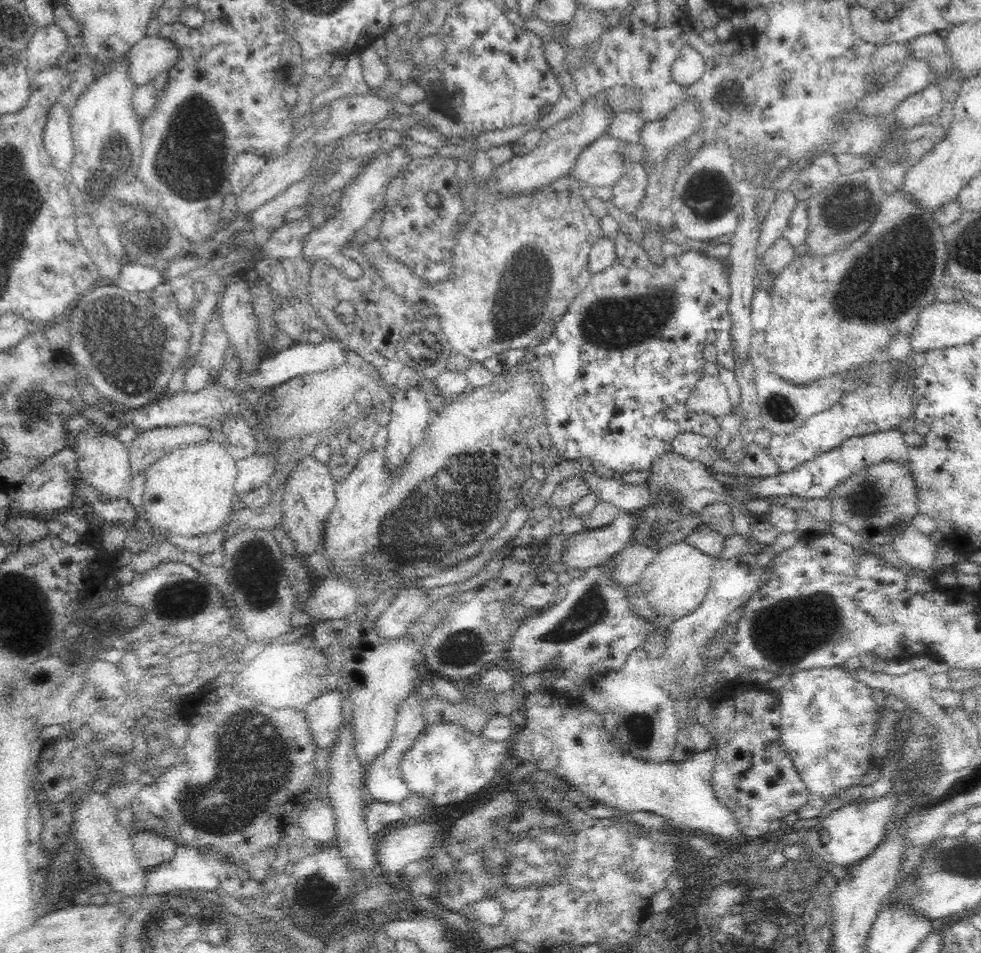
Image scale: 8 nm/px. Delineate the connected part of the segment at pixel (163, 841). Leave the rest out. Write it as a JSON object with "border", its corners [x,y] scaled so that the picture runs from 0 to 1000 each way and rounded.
{"border":[[[157,873],[133,874],[139,901],[151,913],[178,900],[180,886]]]}

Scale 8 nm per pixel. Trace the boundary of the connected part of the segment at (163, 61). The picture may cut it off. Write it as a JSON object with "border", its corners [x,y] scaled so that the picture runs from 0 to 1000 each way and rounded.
{"border":[[[149,36],[131,52],[133,83],[138,91],[145,90],[161,79],[171,78],[182,61],[181,49],[173,41],[163,36]]]}

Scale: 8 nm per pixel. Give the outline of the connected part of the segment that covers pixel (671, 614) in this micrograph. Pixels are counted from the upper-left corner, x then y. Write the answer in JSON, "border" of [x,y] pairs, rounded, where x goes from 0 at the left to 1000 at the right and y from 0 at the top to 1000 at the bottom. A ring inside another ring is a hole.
{"border":[[[699,566],[686,569],[674,575],[665,590],[657,594],[649,614],[656,620],[674,653],[693,651],[706,644],[721,624],[725,614],[727,590],[728,584],[703,572]]]}

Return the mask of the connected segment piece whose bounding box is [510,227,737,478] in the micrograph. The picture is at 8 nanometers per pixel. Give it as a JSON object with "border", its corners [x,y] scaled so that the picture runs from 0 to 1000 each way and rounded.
{"border":[[[635,238],[630,243],[630,246],[628,246],[627,255],[628,273],[626,273],[624,279],[621,279],[618,283],[616,283],[616,285],[602,289],[599,300],[596,300],[595,304],[593,304],[591,308],[585,314],[585,317],[582,317],[579,320],[579,325],[577,325],[571,336],[567,338],[567,342],[565,342],[565,344],[561,344],[561,346],[565,346],[563,350],[558,350],[552,359],[546,359],[546,361],[544,361],[546,365],[544,365],[543,363],[539,367],[536,367],[535,369],[530,370],[520,377],[520,383],[522,384],[522,388],[520,388],[520,390],[526,390],[526,386],[528,386],[528,384],[531,384],[531,386],[539,386],[539,388],[543,390],[543,395],[545,395],[544,397],[546,397],[547,404],[550,404],[552,406],[552,409],[550,409],[550,411],[552,422],[555,422],[556,425],[556,438],[559,446],[559,451],[561,458],[563,459],[563,464],[565,465],[565,468],[569,471],[569,474],[573,478],[573,482],[578,483],[579,486],[583,486],[591,481],[597,481],[601,483],[601,485],[603,485],[606,491],[612,492],[616,495],[626,495],[628,497],[631,497],[632,501],[636,502],[653,502],[656,497],[662,495],[663,491],[666,489],[667,485],[669,485],[670,482],[677,480],[677,476],[679,475],[683,475],[683,466],[685,466],[687,458],[691,458],[691,455],[695,455],[695,453],[709,453],[709,455],[716,455],[716,458],[722,458],[722,460],[726,460],[726,458],[732,458],[732,455],[734,455],[734,441],[736,441],[735,437],[730,438],[728,435],[720,435],[718,433],[712,434],[709,432],[703,432],[701,431],[701,429],[699,429],[699,423],[701,422],[701,418],[703,418],[703,413],[705,413],[705,411],[708,409],[708,405],[710,403],[709,401],[705,401],[705,390],[703,390],[703,388],[705,388],[705,374],[707,374],[707,376],[709,376],[709,374],[716,374],[716,369],[718,369],[724,357],[726,357],[726,360],[731,365],[732,377],[736,380],[739,392],[742,396],[747,396],[747,389],[750,387],[751,375],[749,374],[749,371],[747,371],[747,356],[745,355],[747,339],[746,334],[744,333],[744,326],[742,326],[745,308],[743,293],[744,283],[743,278],[741,277],[741,274],[739,272],[720,270],[720,264],[718,264],[718,262],[703,263],[699,261],[689,261],[688,265],[684,270],[670,272],[667,269],[665,256],[659,251],[657,244],[654,241]]]}

